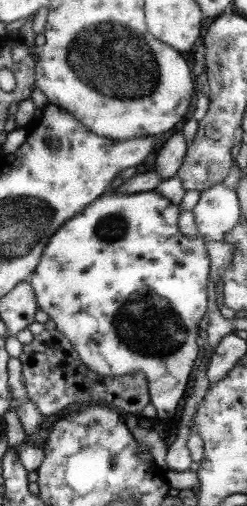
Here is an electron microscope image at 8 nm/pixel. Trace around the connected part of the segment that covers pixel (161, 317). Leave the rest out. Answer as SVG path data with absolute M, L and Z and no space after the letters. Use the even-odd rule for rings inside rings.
M154 190L130 195L104 192L93 202L83 207L81 212L77 212L69 220L65 220L56 231L53 231L53 234L47 239L47 244L43 247L34 272L27 280L31 285L37 308L49 316L48 319L55 324L54 329L71 343L73 350L79 354L81 362L91 372L101 374L101 376L123 376L123 374L131 374L131 372L143 373L145 380L147 380L150 404L157 411L155 418L159 420L171 419L175 415L177 406L179 406L179 400L187 397L186 386L191 379L191 368L193 368L197 350L199 350L197 342L195 342L199 333L197 324L203 318L207 306L205 280L207 280L207 274L210 272L210 260L204 242L199 236L187 238L179 232L179 213L178 205L157 194Z

